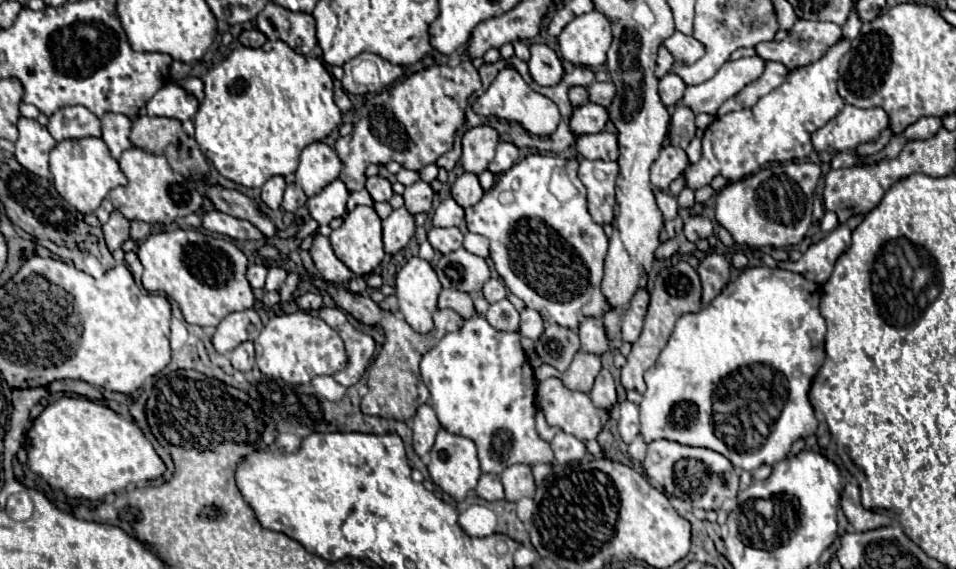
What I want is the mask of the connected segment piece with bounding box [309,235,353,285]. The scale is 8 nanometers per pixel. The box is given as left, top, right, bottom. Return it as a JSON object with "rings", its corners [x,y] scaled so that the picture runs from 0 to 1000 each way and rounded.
{"rings":[[[334,413],[327,424],[323,445],[325,445],[327,462],[336,476],[340,494],[346,494],[346,497],[353,497],[353,501],[363,501],[363,494],[367,490],[369,480],[367,480],[367,473],[359,459],[353,455],[353,448],[348,445],[346,427],[344,427],[342,417]]]}

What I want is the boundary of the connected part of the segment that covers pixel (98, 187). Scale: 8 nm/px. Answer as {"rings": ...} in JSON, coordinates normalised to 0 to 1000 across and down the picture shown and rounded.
{"rings":[[[104,241],[62,248],[53,265],[51,301],[55,308],[60,339],[85,374],[97,374],[118,329],[133,322],[129,301],[124,297],[124,286],[116,276],[114,262],[110,262],[110,251]]]}

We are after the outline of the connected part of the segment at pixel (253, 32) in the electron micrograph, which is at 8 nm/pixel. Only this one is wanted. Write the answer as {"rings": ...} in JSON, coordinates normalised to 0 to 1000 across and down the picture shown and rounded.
{"rings":[[[260,51],[260,54],[254,54],[250,62],[250,72],[258,83],[273,83],[279,72],[279,65],[271,51]]]}

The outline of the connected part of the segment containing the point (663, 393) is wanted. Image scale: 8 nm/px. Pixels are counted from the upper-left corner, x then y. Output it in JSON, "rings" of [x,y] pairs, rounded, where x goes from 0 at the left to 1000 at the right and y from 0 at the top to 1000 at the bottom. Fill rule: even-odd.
{"rings":[[[794,466],[794,469],[779,469],[773,480],[773,487],[769,494],[763,494],[756,504],[756,511],[733,547],[712,554],[706,568],[706,578],[700,592],[698,610],[691,617],[687,638],[679,652],[675,652],[677,687],[673,691],[673,705],[668,712],[671,715],[671,764],[673,764],[673,772],[677,779],[681,779],[685,772],[702,772],[702,775],[723,782],[723,786],[737,786],[737,789],[754,796],[771,824],[779,824],[779,828],[788,828],[796,817],[809,817],[813,810],[819,810],[825,800],[829,775],[850,764],[857,747],[853,736],[850,715],[846,712],[846,701],[844,701],[846,677],[848,677],[848,670],[859,641],[859,627],[861,627],[863,561],[857,554],[857,522],[859,522],[857,501],[850,494],[844,494],[840,483],[823,476],[823,473],[806,473],[806,469]]]}

